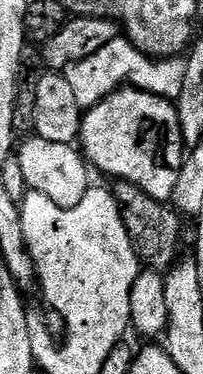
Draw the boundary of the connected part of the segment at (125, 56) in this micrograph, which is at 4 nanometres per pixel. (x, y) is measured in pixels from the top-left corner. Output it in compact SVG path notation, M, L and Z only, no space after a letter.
M126 38L109 42L97 54L85 58L80 64L66 69L65 75L79 105L86 109L99 104L109 94L118 92L124 86L139 88L142 92L151 92L154 96L178 98L181 94L184 61L179 58L156 58L142 52L138 46Z

